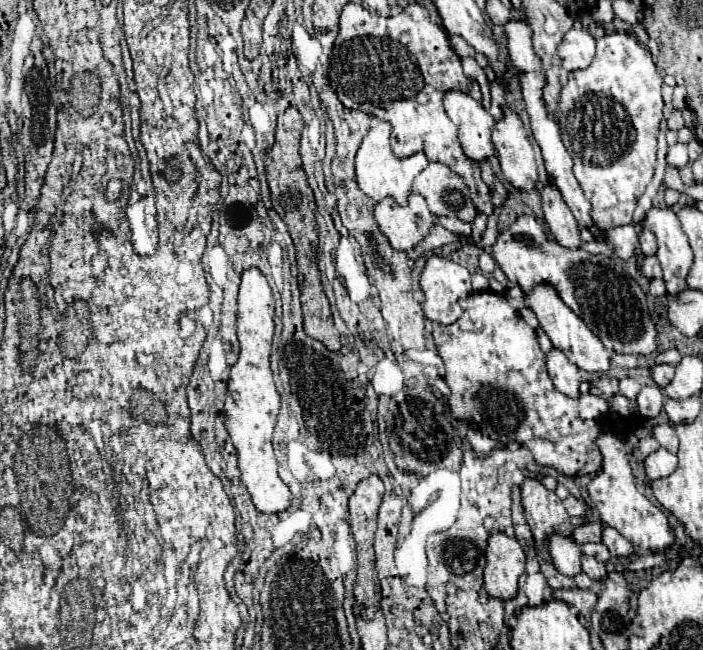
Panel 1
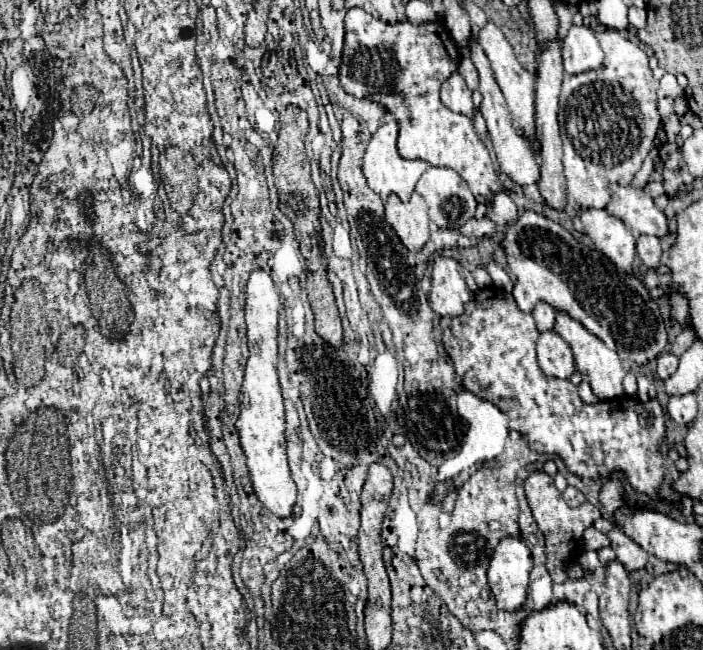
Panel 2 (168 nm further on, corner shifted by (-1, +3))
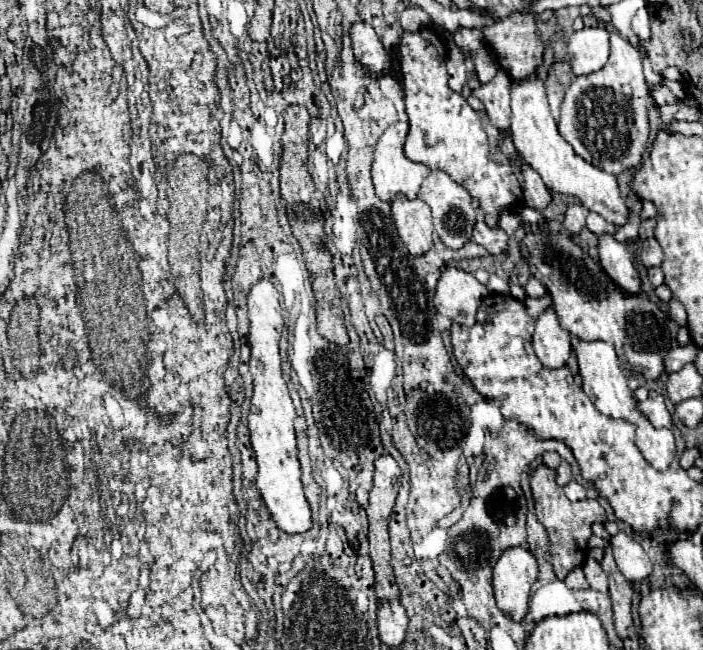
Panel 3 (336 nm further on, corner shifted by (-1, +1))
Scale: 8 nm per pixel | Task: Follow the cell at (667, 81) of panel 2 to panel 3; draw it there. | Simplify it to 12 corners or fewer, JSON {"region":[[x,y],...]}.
{"region":[[662,86],[652,94],[658,106],[678,104],[670,88]]}

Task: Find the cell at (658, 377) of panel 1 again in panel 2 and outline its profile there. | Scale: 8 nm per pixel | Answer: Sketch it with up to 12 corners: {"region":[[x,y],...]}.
{"region":[[672,352],[658,356],[658,376],[670,378],[678,368],[678,356]]}

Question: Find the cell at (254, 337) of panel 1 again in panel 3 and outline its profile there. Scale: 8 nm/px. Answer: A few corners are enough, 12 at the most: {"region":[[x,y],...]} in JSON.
{"region":[[248,294],[256,488],[288,534],[312,526],[280,372],[282,308]]}

